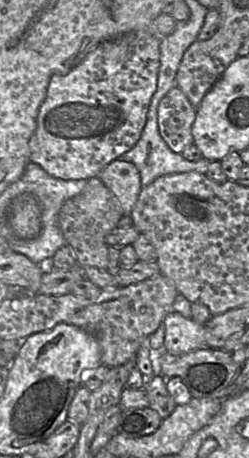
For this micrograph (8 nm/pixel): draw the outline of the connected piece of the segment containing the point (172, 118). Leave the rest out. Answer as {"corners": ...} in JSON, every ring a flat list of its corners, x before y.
{"corners":[[174,86,158,105,158,129,167,146,174,153,182,153,185,147,193,145,192,125,196,109,186,95]]}

